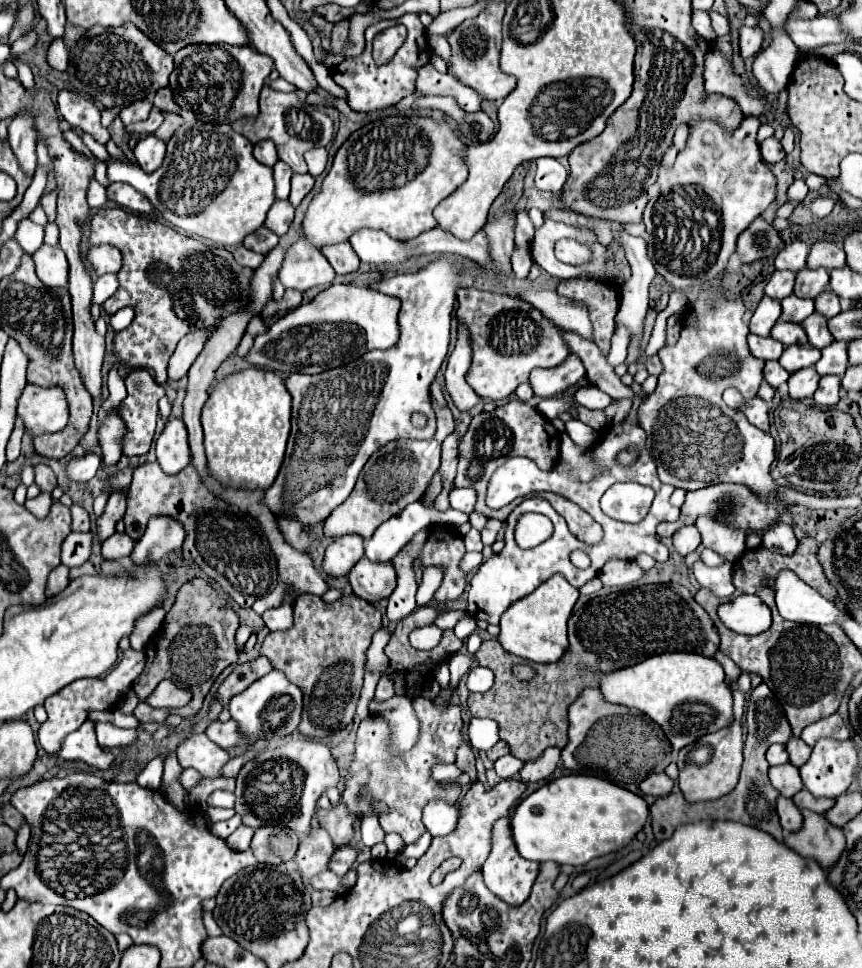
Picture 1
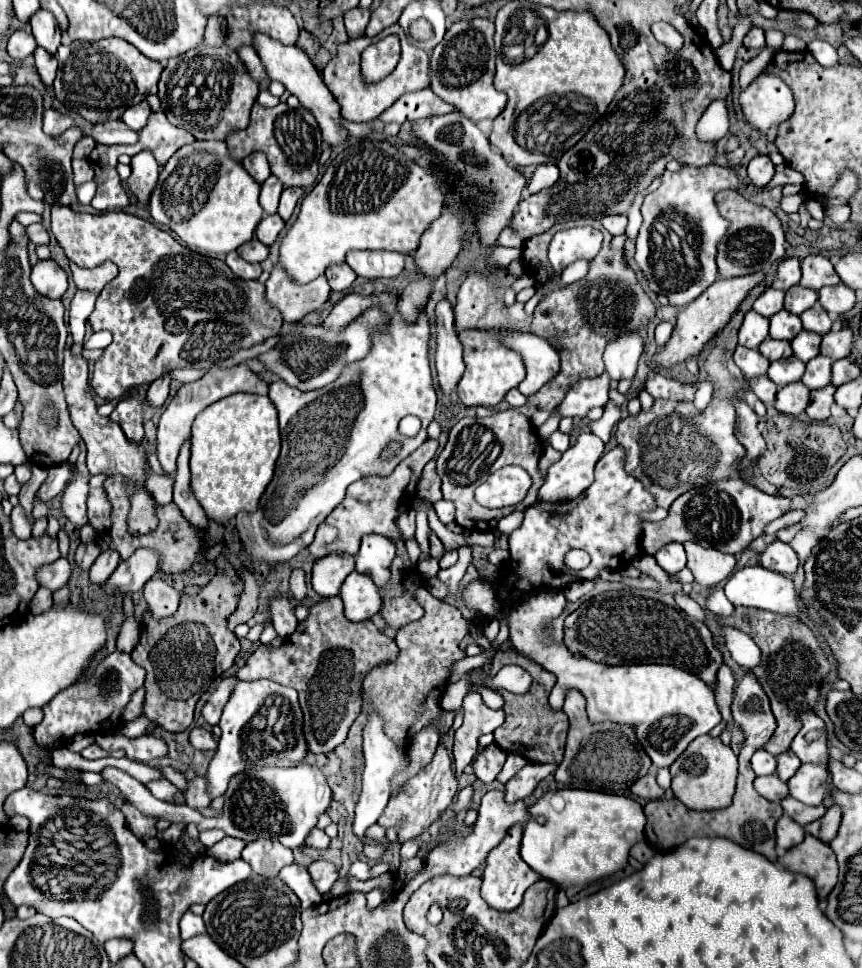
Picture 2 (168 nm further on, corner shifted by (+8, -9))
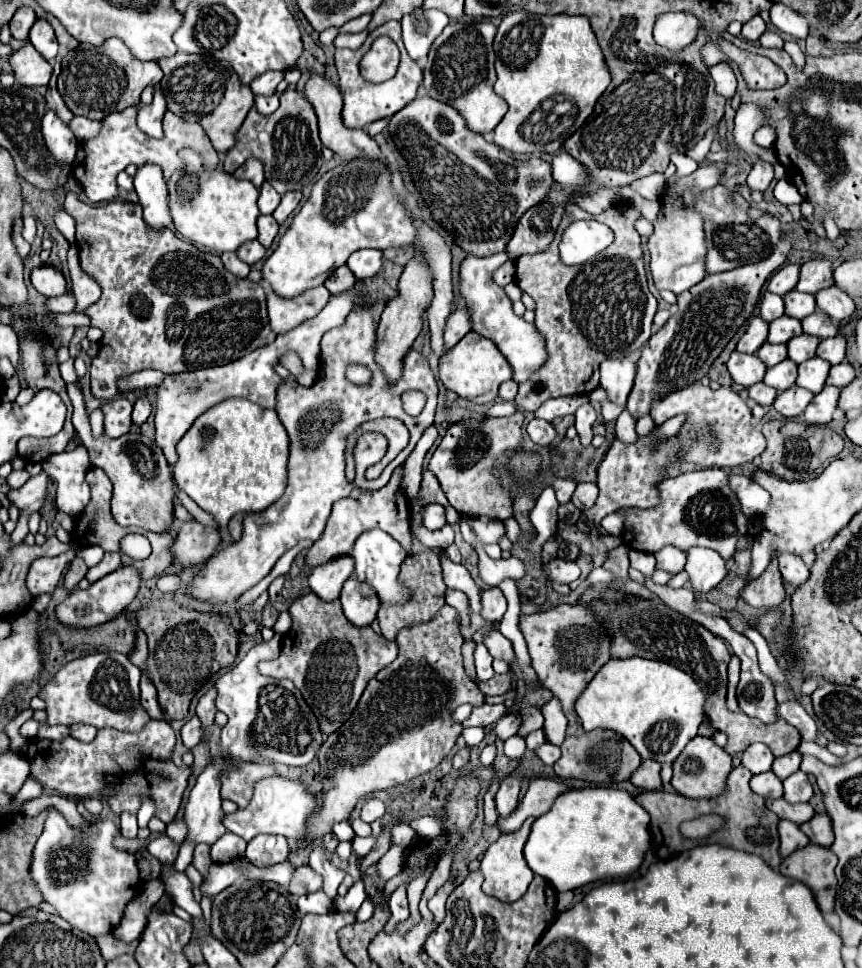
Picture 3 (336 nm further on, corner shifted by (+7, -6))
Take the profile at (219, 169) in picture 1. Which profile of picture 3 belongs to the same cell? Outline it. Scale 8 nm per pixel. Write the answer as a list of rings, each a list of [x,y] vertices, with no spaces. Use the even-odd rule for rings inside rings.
[[[193,149],[179,153],[183,167],[179,167],[167,181],[169,187],[169,211],[175,229],[193,245],[211,253],[235,251],[245,241],[257,239],[257,197],[259,189],[245,179],[237,179],[223,169],[207,169],[203,159]]]

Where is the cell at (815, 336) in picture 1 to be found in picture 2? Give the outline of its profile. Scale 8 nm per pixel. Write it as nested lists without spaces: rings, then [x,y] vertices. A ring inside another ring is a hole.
[[[802,330],[802,332],[790,342],[790,346],[792,346],[792,352],[794,352],[794,356],[796,356],[798,360],[808,362],[808,360],[812,360],[814,356],[818,356],[820,340],[822,340],[822,338],[816,336],[814,332]]]

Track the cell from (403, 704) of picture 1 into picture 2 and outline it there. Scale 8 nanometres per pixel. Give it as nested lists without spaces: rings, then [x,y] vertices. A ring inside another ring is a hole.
[[[362,696],[362,708],[370,712],[368,724],[364,728],[364,758],[366,758],[366,768],[362,774],[362,794],[360,800],[356,804],[356,818],[354,818],[354,834],[356,836],[364,836],[364,830],[368,826],[372,826],[384,812],[388,798],[390,798],[390,780],[402,772],[408,764],[408,754],[404,748],[398,748],[384,732],[382,732],[382,720],[380,716],[376,716],[376,712],[372,710],[372,706],[368,704],[368,698]]]

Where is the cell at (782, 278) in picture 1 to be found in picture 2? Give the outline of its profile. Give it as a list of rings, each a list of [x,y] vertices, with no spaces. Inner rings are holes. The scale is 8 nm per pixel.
[[[768,288],[756,302],[754,302],[754,310],[766,318],[774,316],[776,312],[780,312],[784,306],[784,292],[782,290],[774,290]]]

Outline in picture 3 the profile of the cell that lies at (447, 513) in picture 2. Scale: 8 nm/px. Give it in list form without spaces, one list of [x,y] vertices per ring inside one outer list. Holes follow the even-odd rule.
[[[429,503],[423,507],[423,525],[427,529],[441,529],[445,525],[445,507],[439,503]]]

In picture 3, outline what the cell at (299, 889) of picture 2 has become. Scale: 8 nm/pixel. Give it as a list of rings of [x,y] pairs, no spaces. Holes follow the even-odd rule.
[[[289,861],[273,865],[269,869],[257,869],[255,865],[249,865],[249,877],[247,879],[273,881],[273,883],[279,883],[279,885],[289,885],[291,879],[293,879],[293,873],[295,873],[295,867]]]

